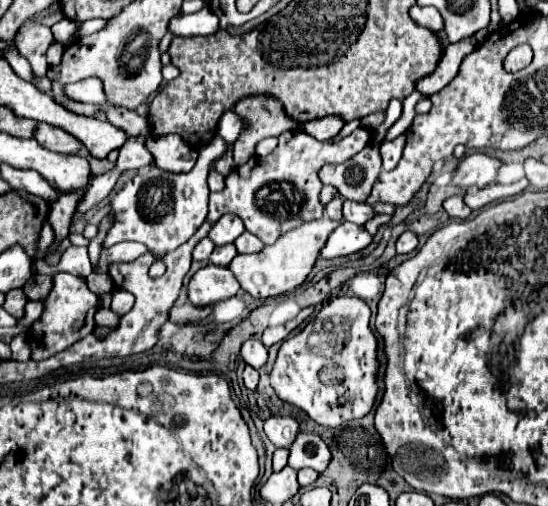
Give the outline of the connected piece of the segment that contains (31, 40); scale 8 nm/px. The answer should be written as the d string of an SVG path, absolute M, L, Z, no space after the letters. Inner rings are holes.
M26 21L18 35L16 35L16 47L20 51L22 57L26 57L32 65L32 73L36 79L46 75L48 63L46 63L46 49L50 47L50 43L54 41L50 27L44 25L34 25L32 21Z

